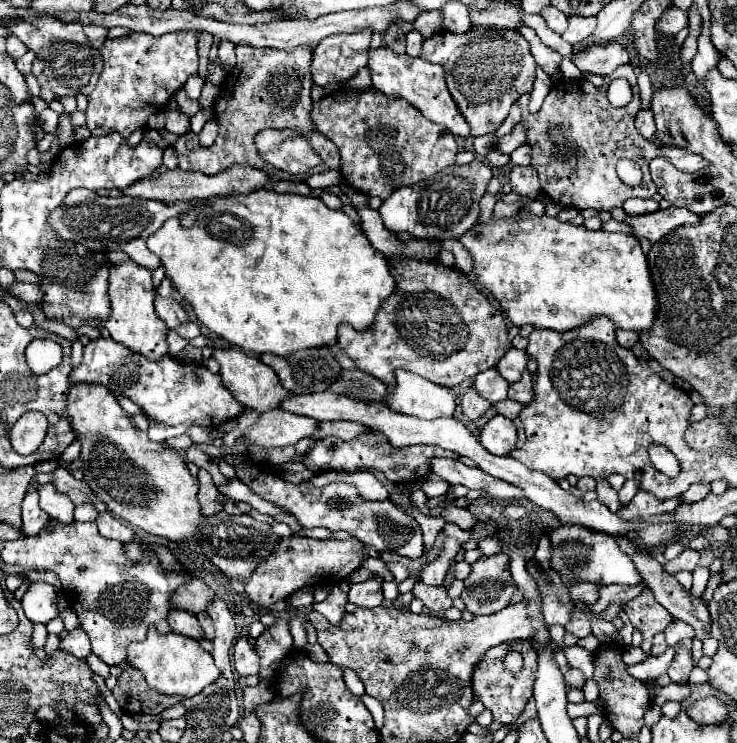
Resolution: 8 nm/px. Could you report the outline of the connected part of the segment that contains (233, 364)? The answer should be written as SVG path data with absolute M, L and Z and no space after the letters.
M215 349L213 357L221 365L221 371L219 373L221 373L223 385L247 409L257 411L257 413L265 413L265 411L277 409L281 405L281 401L285 401L287 397L291 397L291 393L287 393L281 387L275 371L271 367L267 367L265 363L261 363L257 357L253 357L253 355L249 355L249 353L241 351L241 349Z

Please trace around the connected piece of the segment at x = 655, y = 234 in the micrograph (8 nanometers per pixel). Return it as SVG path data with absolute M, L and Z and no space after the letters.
M669 207L669 209L659 209L659 211L637 215L637 217L627 215L623 219L623 223L627 223L631 227L631 235L633 237L637 237L637 239L643 237L649 243L655 243L663 235L667 235L669 231L673 231L673 229L677 229L681 225L699 223L699 215L691 213L689 209Z

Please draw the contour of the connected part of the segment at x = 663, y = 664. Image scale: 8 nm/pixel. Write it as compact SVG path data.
M669 647L661 657L653 657L651 655L651 657L647 657L647 661L627 667L627 673L633 675L635 679L641 679L641 681L657 679L659 675L665 675L667 673L667 667L671 665L675 651L677 651L677 647Z

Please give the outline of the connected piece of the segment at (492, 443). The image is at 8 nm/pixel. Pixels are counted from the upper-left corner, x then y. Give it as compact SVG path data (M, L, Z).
M495 415L481 429L479 441L493 455L507 455L511 449L515 449L517 429L511 419L503 415Z

